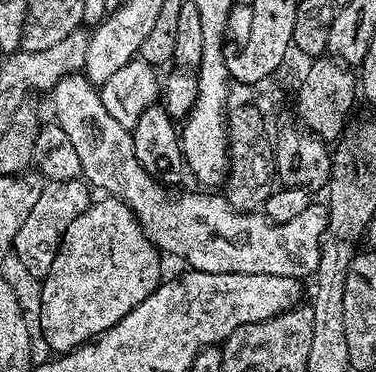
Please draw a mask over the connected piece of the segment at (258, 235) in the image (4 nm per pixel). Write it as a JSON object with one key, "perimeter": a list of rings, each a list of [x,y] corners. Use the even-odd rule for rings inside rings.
{"perimeter":[[[83,72],[65,73],[63,79],[50,90],[52,109],[56,112],[55,124],[66,131],[74,151],[78,151],[78,163],[83,180],[93,190],[104,189],[105,194],[119,197],[134,211],[138,223],[144,228],[144,234],[161,254],[173,253],[185,261],[189,270],[210,275],[282,275],[297,279],[311,278],[316,272],[320,259],[320,237],[328,222],[328,210],[323,204],[314,203],[302,211],[302,215],[284,221],[281,225],[273,225],[260,211],[238,211],[223,195],[211,197],[211,192],[176,193],[154,180],[138,163],[138,155],[134,155],[134,143],[129,129],[122,127],[118,119],[110,116],[102,104],[99,88],[93,87]]]}

